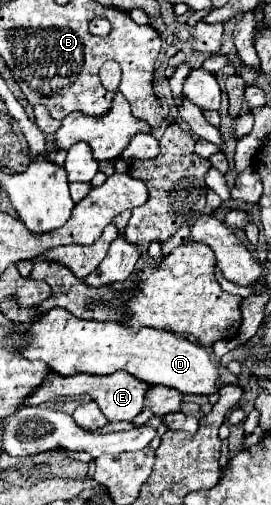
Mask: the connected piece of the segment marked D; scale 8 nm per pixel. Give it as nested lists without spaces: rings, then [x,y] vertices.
[[[54,308],[36,322],[28,326],[26,332],[26,346],[22,354],[28,360],[42,360],[46,362],[56,374],[72,376],[72,374],[96,374],[106,376],[118,370],[126,370],[148,384],[162,384],[168,388],[176,388],[182,394],[204,394],[210,396],[218,392],[226,384],[238,384],[238,376],[234,376],[226,364],[230,360],[238,360],[240,351],[248,354],[246,344],[238,350],[228,352],[222,362],[212,362],[208,350],[204,346],[192,344],[188,338],[166,332],[166,330],[152,330],[142,328],[140,332],[130,332],[130,328],[122,326],[120,322],[88,322],[72,316],[64,308]]]

